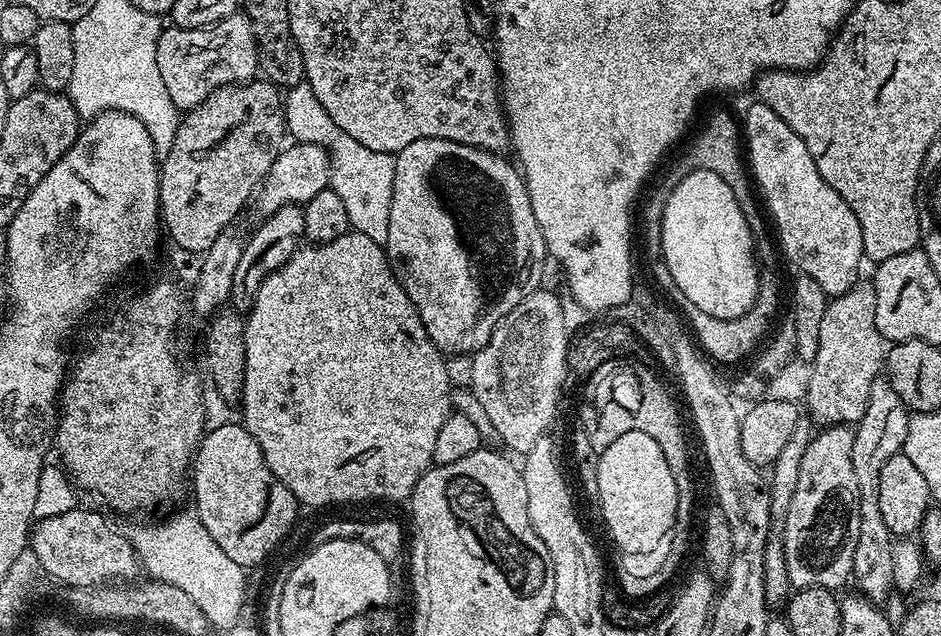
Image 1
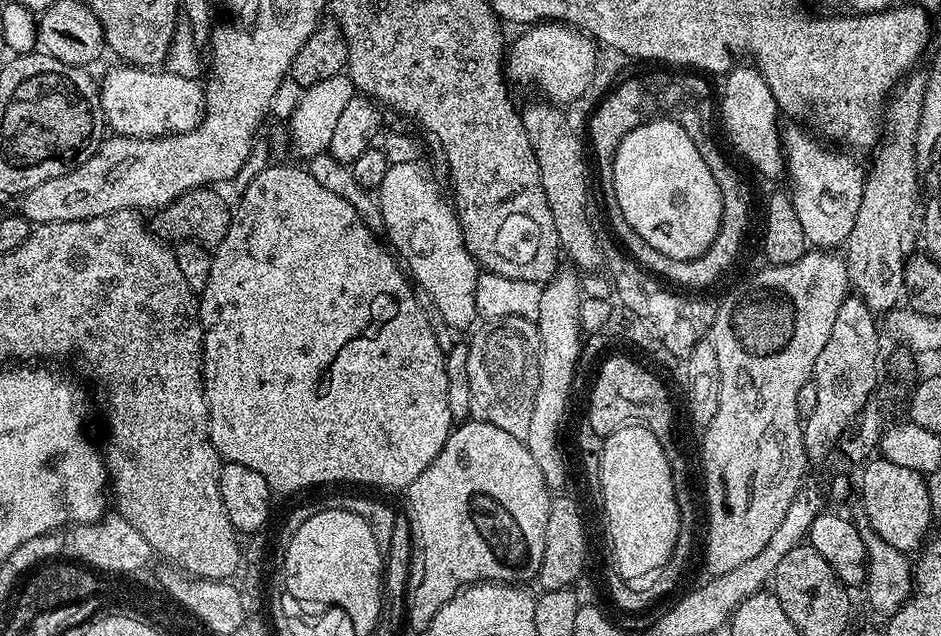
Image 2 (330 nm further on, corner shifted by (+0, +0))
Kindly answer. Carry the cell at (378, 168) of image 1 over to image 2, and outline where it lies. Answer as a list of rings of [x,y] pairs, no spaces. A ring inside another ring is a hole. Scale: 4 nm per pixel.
[[[416,162],[388,165],[386,178],[382,178],[378,189],[383,231],[388,232],[392,239],[391,247],[403,262],[415,287],[424,288],[426,294],[434,298],[434,306],[448,327],[453,330],[471,329],[478,320],[476,287],[481,269],[464,245],[460,219],[456,217],[453,205],[440,197],[439,186],[420,166]]]

